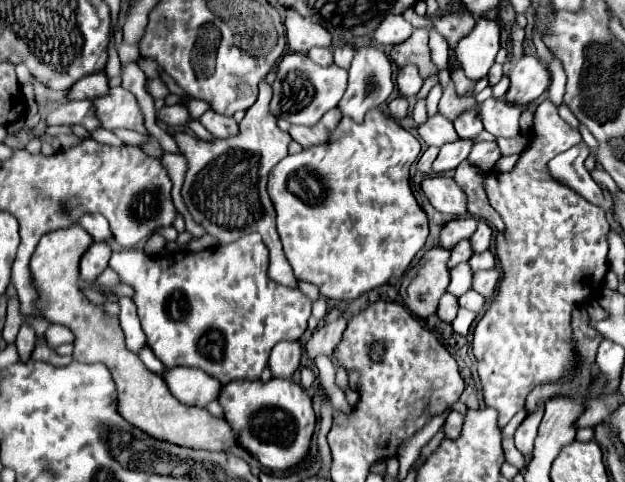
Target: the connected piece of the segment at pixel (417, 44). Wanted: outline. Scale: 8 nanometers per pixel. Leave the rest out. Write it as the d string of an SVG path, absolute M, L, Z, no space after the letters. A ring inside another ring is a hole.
M415 29L407 41L391 49L391 59L399 67L407 63L417 65L423 79L429 79L431 75L439 75L437 65L431 61L431 49L427 41L429 41L429 29Z

